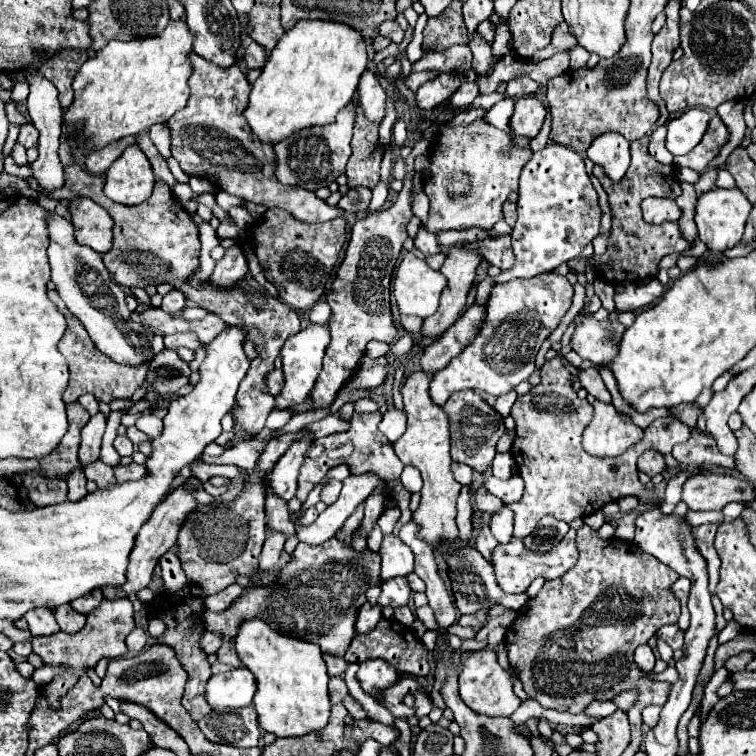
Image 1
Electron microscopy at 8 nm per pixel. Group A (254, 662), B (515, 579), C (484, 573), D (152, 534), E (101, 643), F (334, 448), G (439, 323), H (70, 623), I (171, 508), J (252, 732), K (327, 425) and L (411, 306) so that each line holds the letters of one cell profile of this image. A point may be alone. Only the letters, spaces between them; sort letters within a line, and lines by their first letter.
A
B
C
D I
E
F
G
H
J
K
L

